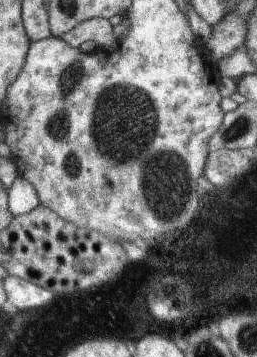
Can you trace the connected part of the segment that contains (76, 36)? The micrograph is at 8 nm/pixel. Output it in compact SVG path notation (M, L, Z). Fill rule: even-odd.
M101 17L78 24L71 32L63 35L62 39L77 48L83 42L95 42L100 48L119 44L111 20Z

